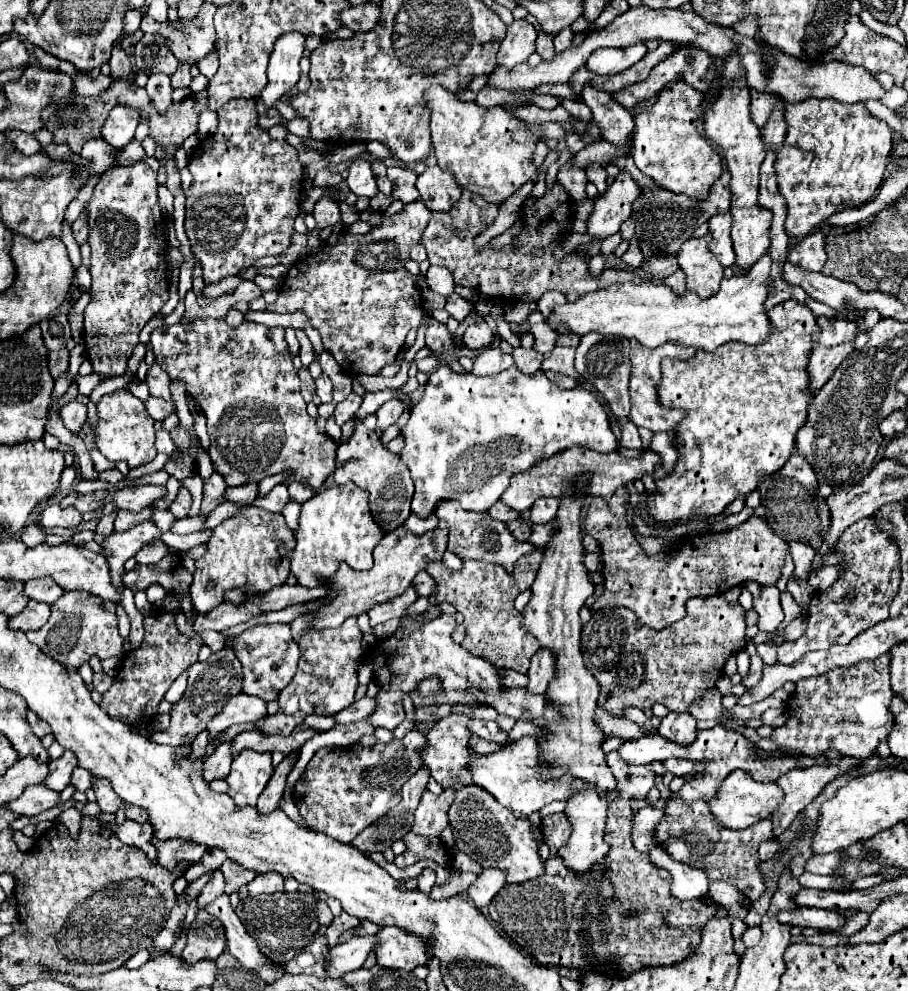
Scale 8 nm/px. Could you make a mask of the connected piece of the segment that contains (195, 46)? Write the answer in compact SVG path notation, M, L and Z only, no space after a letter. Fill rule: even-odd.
M204 1L200 13L192 21L178 19L178 21L158 23L150 15L144 15L140 31L164 37L164 41L168 41L168 47L172 49L172 53L180 63L194 65L214 51L216 33L212 19L216 9L218 5L214 5L212 1Z

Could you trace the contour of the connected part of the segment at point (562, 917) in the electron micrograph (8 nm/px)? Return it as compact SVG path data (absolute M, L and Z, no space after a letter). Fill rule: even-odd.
M618 751L608 753L608 765L616 777L618 797L610 803L608 809L608 821L606 821L606 843L610 843L610 853L606 857L608 863L608 879L616 887L616 897L612 907L608 909L604 919L598 919L598 905L596 905L596 889L598 881L590 875L576 875L574 871L566 869L560 857L556 855L558 849L568 841L570 837L570 823L564 813L550 815L542 819L542 835L544 843L550 847L552 857L546 861L546 873L536 881L526 881L520 885L506 885L496 893L492 903L488 905L488 915L492 921L500 925L500 929L506 933L506 937L526 955L534 957L538 963L548 965L564 965L574 969L590 969L590 967L608 967L616 965L620 975L630 975L638 971L640 967L648 965L672 965L682 959L686 959L698 945L700 945L700 933L702 927L716 915L716 905L704 903L704 901L676 901L668 893L670 875L664 869L658 869L650 863L648 853L640 853L632 847L630 831L632 831L632 798L645 798L655 784L655 773L650 765L628 765ZM602 929L608 929L608 937L602 935Z

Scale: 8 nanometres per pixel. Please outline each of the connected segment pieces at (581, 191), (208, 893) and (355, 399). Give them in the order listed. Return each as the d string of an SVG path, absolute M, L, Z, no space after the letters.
M570 161L564 163L560 169L558 169L558 183L564 187L564 191L568 193L570 199L574 201L580 201L580 199L586 199L586 173L584 169L580 169L580 165L572 165Z
M218 871L218 873L214 873L212 875L212 879L206 883L206 887L202 889L202 893L198 895L198 909L202 909L204 905L208 905L208 903L212 903L218 895L222 895L224 893L224 885L226 885L226 879L224 879L224 875Z
M350 393L344 401L340 401L340 403L336 405L336 411L334 411L336 423L338 423L338 425L344 425L348 419L352 419L352 415L358 411L360 403L362 403L362 397L358 397L358 395L354 395L354 393Z

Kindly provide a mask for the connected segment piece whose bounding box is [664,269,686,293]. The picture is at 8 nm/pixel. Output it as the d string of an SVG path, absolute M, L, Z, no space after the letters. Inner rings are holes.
M678 269L674 275L670 275L664 281L664 285L668 285L670 289L676 289L676 293L684 293L686 291L686 287L684 287L684 273Z

